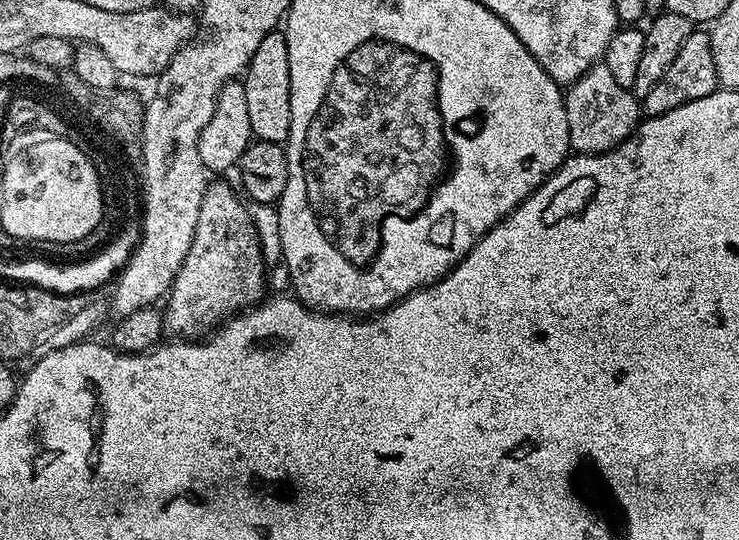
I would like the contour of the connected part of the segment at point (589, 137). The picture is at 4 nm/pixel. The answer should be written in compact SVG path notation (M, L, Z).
M603 62L594 65L582 78L578 78L572 84L567 85L564 92L564 105L566 106L566 126L570 126L569 149L573 153L582 156L593 156L609 152L612 148L617 148L627 136L632 135L636 130L636 125L642 119L642 104L639 99L629 89L618 86L618 81L606 70Z

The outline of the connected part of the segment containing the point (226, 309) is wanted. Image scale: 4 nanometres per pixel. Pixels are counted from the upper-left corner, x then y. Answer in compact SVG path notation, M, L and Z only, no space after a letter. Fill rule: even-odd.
M212 182L202 198L202 210L198 210L198 226L194 226L190 250L162 308L163 331L169 337L186 340L203 338L224 321L256 307L265 299L264 252L260 249L260 240L248 213L249 205L233 188L228 184Z

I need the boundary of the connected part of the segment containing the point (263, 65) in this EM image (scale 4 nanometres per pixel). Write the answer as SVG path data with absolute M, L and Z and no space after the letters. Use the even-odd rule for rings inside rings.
M283 31L266 34L250 58L242 83L246 90L246 106L250 109L250 126L257 140L284 144L290 134L290 50Z

